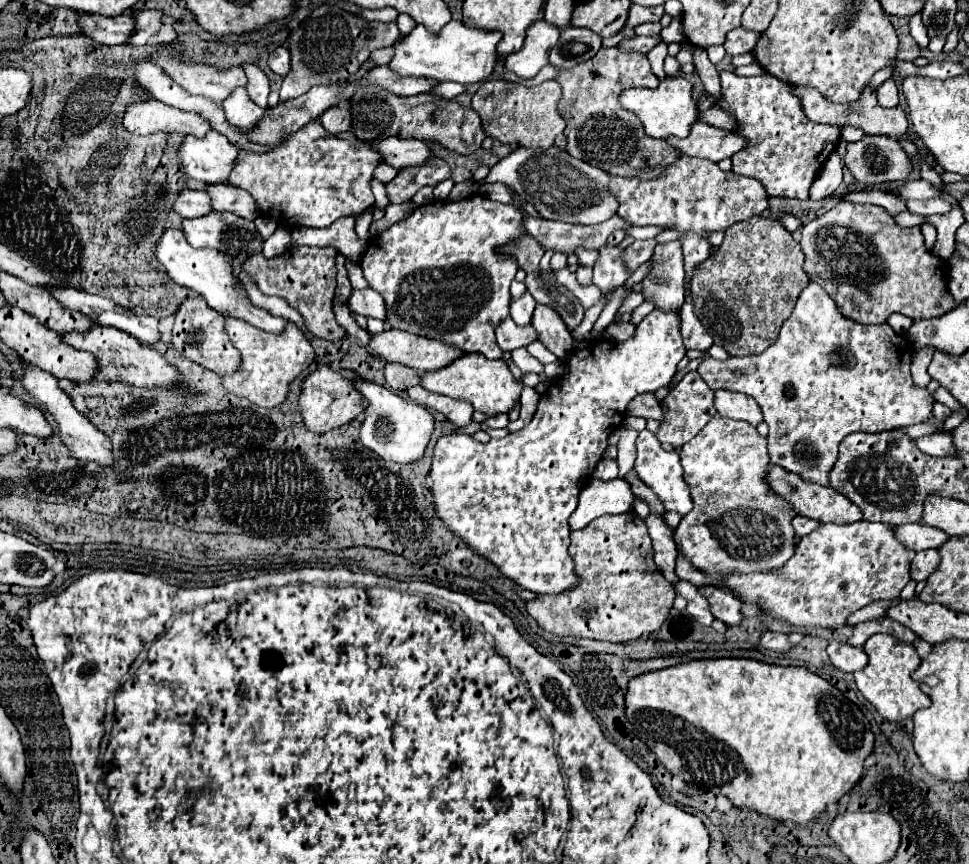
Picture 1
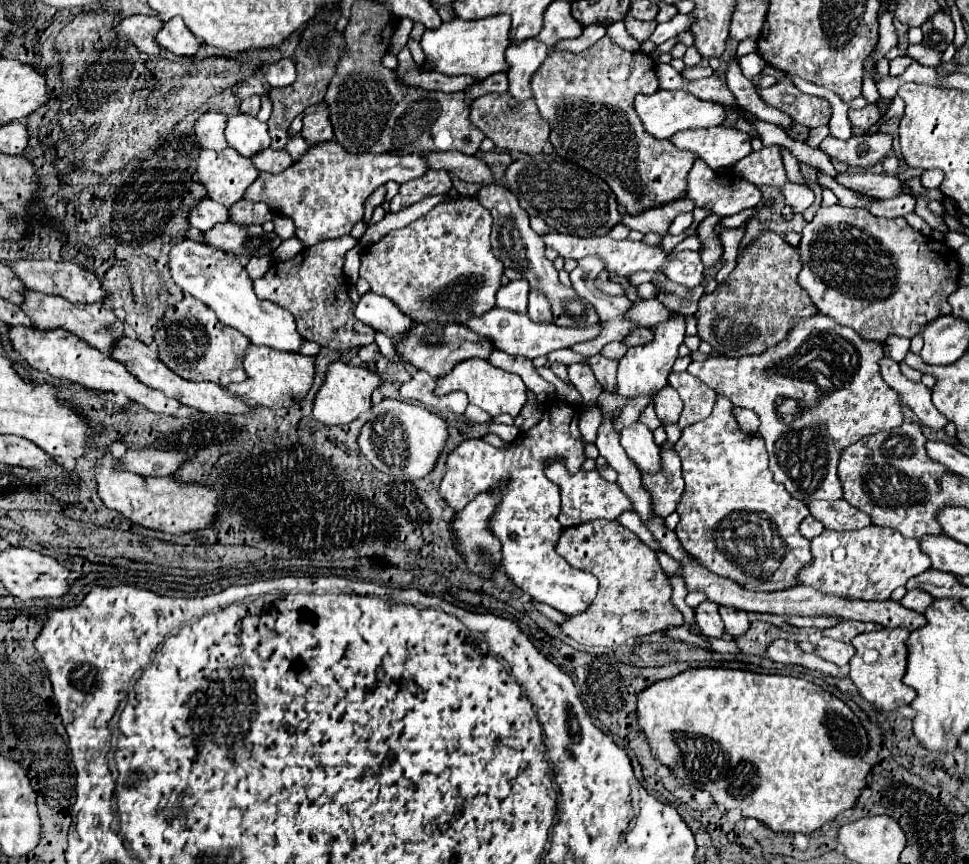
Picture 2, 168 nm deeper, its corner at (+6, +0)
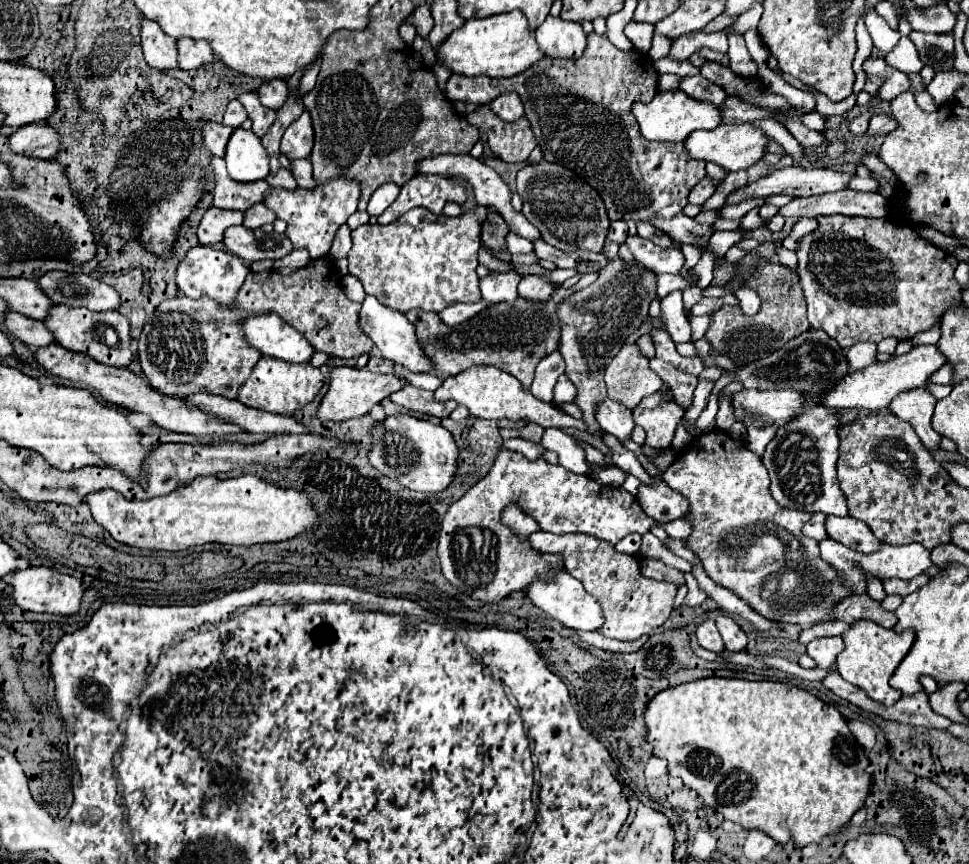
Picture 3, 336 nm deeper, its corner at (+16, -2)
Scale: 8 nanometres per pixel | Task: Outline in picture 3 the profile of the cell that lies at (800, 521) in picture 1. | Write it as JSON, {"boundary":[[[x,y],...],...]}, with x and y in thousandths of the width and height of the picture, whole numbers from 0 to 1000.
{"boundary":[[[838,594],[836,603],[828,610],[828,617],[830,617],[832,622],[842,624],[842,626],[852,624],[854,619],[852,619],[852,615],[850,615],[850,601],[852,601],[852,596],[850,596],[850,594]]]}

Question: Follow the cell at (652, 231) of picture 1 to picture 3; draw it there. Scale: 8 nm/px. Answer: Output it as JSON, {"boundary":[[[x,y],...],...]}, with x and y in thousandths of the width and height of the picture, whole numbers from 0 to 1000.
{"boundary":[[[774,230],[756,238],[746,238],[743,243],[743,252],[750,255],[763,255],[778,240],[785,240],[789,230]]]}

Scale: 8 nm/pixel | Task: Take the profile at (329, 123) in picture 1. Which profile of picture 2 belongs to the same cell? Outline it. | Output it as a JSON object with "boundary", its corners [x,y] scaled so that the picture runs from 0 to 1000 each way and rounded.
{"boundary":[[[326,128],[314,133],[314,147],[312,147],[312,159],[316,161],[318,168],[328,168],[332,163],[341,163],[345,159],[343,145],[338,138],[338,128]]]}

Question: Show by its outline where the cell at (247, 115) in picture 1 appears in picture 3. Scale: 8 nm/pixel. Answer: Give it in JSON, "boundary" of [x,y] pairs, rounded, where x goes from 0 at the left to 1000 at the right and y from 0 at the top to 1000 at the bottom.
{"boundary":[[[244,147],[233,168],[233,193],[239,207],[256,212],[277,203],[277,179],[258,149]]]}

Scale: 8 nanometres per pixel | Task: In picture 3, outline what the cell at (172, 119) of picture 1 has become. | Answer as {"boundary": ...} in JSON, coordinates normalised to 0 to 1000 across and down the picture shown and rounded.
{"boundary":[[[206,140],[204,142],[208,154],[208,168],[223,182],[231,182],[233,166],[239,156],[239,147],[223,142],[223,140]]]}

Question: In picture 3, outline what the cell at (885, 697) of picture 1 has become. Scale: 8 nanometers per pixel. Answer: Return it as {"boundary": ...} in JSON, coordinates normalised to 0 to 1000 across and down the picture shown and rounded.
{"boundary":[[[888,716],[881,723],[877,723],[877,728],[869,735],[869,740],[873,744],[873,751],[863,763],[865,779],[875,791],[888,795],[898,809],[902,809],[910,816],[923,816],[931,802],[921,797],[916,793],[916,786],[921,784],[923,774],[929,770],[933,758],[939,753],[941,744],[943,744],[941,730],[933,730],[927,735],[923,728],[912,728],[906,721],[900,721],[896,716]]]}

